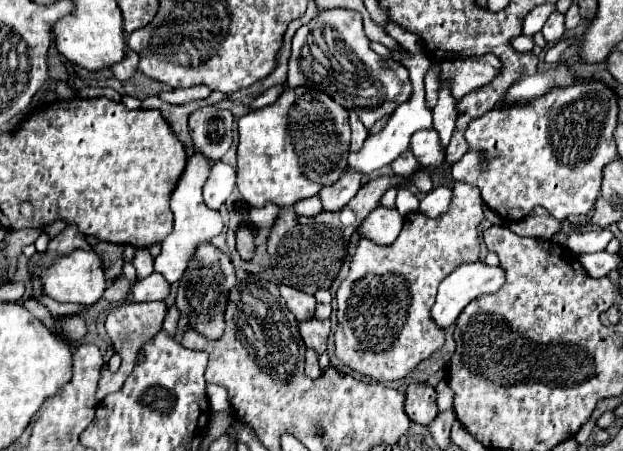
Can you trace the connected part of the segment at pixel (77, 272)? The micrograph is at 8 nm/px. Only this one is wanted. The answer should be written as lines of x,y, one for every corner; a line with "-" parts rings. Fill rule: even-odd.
74,249
68,255
60,255
50,263
50,267
40,267
34,271
34,275
42,283
42,291
56,299
58,303
78,303
84,307
94,305
104,289
106,289
106,277
104,277
104,267
102,267
102,257
96,251
84,251
84,249

